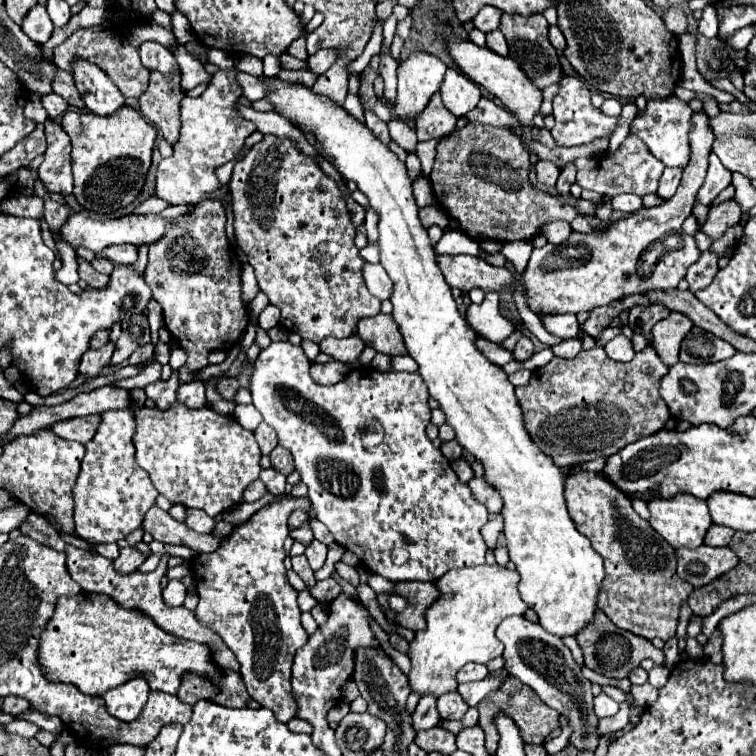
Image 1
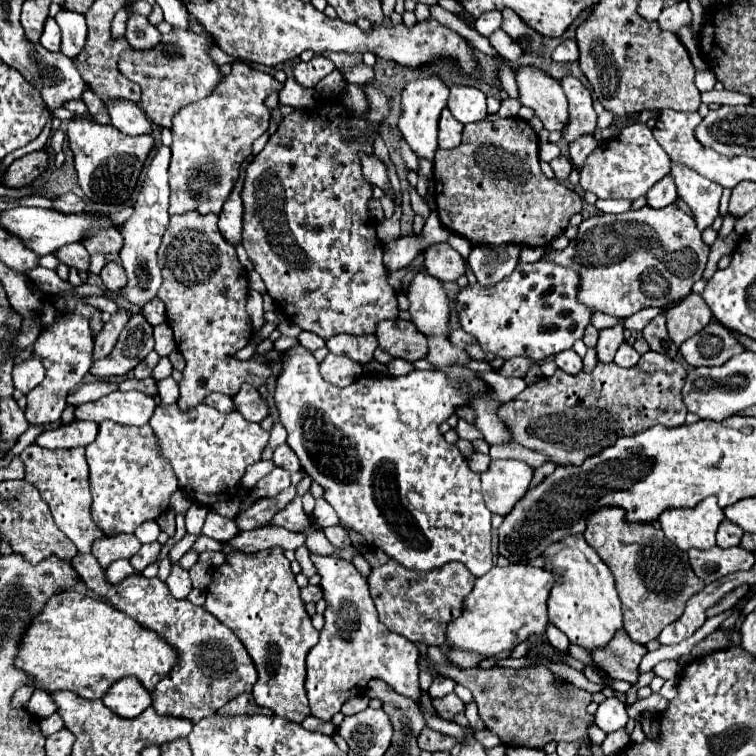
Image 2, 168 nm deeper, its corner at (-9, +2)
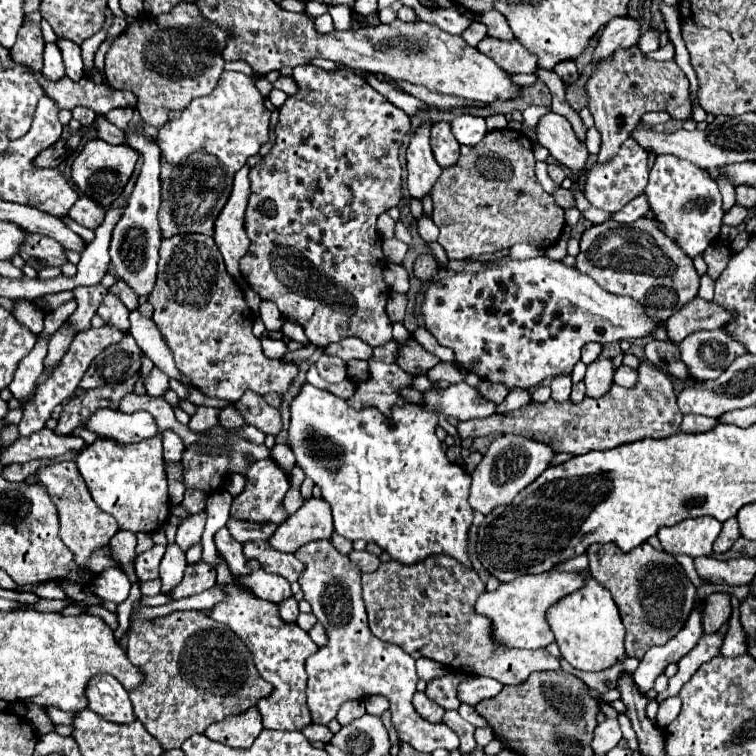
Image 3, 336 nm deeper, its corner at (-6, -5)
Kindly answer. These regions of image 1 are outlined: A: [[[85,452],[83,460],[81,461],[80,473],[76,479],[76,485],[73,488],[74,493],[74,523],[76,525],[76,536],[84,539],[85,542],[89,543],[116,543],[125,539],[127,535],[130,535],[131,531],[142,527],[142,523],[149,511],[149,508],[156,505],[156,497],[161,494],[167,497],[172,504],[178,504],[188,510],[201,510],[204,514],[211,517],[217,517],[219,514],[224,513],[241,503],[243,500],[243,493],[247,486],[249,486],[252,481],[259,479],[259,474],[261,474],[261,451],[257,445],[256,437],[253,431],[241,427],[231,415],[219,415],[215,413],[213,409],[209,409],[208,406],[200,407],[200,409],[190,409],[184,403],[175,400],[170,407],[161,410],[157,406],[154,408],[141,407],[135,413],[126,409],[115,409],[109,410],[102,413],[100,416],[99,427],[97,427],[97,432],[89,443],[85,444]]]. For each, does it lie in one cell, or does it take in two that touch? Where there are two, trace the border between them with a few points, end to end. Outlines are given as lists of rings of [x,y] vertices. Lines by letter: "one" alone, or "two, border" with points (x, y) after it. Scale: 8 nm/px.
A: two, border (134, 413), (134, 460), (147, 473), (159, 493)

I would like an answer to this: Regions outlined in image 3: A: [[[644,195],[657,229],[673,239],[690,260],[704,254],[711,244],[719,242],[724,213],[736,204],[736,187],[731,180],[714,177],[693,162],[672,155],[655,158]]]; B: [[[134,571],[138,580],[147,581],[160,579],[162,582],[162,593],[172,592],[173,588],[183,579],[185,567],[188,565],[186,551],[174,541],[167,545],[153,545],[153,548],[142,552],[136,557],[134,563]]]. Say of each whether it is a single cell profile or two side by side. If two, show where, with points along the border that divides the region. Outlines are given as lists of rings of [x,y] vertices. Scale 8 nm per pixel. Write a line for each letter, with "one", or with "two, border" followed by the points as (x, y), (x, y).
A: two, border (716, 177), (715, 181), (721, 195), (721, 207), (724, 212)
B: two, border (166, 545), (158, 567), (160, 578)

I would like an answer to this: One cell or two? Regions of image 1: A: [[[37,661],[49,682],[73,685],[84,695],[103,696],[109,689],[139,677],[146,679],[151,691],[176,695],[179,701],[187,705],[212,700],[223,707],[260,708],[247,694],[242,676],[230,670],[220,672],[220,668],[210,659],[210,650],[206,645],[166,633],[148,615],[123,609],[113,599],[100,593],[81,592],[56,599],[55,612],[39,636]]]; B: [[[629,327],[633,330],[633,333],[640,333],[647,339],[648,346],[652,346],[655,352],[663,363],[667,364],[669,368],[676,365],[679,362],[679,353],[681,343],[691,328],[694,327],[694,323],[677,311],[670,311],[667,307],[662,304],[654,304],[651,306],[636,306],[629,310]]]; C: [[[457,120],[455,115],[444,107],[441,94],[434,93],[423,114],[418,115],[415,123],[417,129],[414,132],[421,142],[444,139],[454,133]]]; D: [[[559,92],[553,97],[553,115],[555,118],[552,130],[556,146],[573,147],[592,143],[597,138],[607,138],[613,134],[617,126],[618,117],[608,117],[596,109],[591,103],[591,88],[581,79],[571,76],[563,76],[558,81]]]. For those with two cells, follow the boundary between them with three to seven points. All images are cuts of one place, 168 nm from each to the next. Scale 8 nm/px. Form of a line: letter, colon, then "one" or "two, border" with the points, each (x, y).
A: two, border (176, 694), (180, 678), (187, 671), (194, 671), (208, 675), (219, 687), (213, 700)
B: two, border (670, 311), (667, 316), (659, 320), (652, 327), (652, 345)
C: one
D: one

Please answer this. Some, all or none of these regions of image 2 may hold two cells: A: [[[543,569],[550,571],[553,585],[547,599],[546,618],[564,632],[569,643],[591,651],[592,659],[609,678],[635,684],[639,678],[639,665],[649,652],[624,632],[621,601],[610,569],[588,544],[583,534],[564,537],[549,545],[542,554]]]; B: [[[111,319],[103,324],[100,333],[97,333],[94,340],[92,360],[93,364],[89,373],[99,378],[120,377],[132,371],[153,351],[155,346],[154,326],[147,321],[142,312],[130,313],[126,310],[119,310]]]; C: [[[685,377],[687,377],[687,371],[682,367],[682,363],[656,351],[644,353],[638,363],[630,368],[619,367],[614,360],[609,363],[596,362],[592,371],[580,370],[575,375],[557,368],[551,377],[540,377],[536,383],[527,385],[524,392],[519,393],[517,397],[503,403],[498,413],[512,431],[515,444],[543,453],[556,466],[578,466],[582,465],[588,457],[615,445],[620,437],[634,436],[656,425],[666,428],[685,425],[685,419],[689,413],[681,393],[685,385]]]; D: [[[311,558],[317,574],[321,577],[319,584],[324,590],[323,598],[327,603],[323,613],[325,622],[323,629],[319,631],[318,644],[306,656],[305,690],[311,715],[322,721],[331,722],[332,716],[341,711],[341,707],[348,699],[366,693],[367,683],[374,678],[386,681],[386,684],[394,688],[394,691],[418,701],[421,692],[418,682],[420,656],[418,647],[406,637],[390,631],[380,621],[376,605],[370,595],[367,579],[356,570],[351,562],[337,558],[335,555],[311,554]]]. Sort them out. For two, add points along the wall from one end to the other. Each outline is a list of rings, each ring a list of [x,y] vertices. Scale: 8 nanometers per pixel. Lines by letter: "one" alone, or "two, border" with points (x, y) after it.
A: two, border (622, 629), (620, 628), (604, 646), (596, 647), (591, 652)
B: two, border (131, 313), (119, 332), (119, 337), (111, 351), (104, 358), (93, 362)
C: one
D: one

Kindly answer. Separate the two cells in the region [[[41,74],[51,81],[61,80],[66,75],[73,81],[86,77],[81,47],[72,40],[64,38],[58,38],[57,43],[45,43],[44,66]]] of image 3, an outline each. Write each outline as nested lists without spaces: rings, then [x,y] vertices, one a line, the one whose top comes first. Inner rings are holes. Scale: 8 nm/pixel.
[[[58,38],[56,44],[61,52],[68,78],[78,81],[86,77],[81,57],[81,47],[73,43],[72,40],[64,40],[64,38]]]
[[[45,43],[44,66],[41,74],[51,81],[61,80],[66,76],[62,55],[56,43]]]

